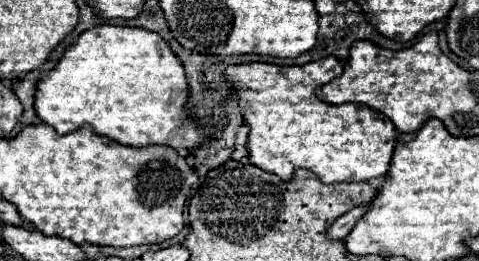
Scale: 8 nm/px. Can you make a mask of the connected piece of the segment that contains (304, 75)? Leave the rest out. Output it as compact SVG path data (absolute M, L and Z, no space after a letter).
M324 57L304 67L256 61L226 69L240 97L242 117L250 125L246 147L252 165L272 171L284 181L290 181L300 167L310 169L324 183L370 181L388 173L398 141L398 131L392 121L366 105L330 105L314 93L316 87L332 81L340 73L342 63L336 57Z

